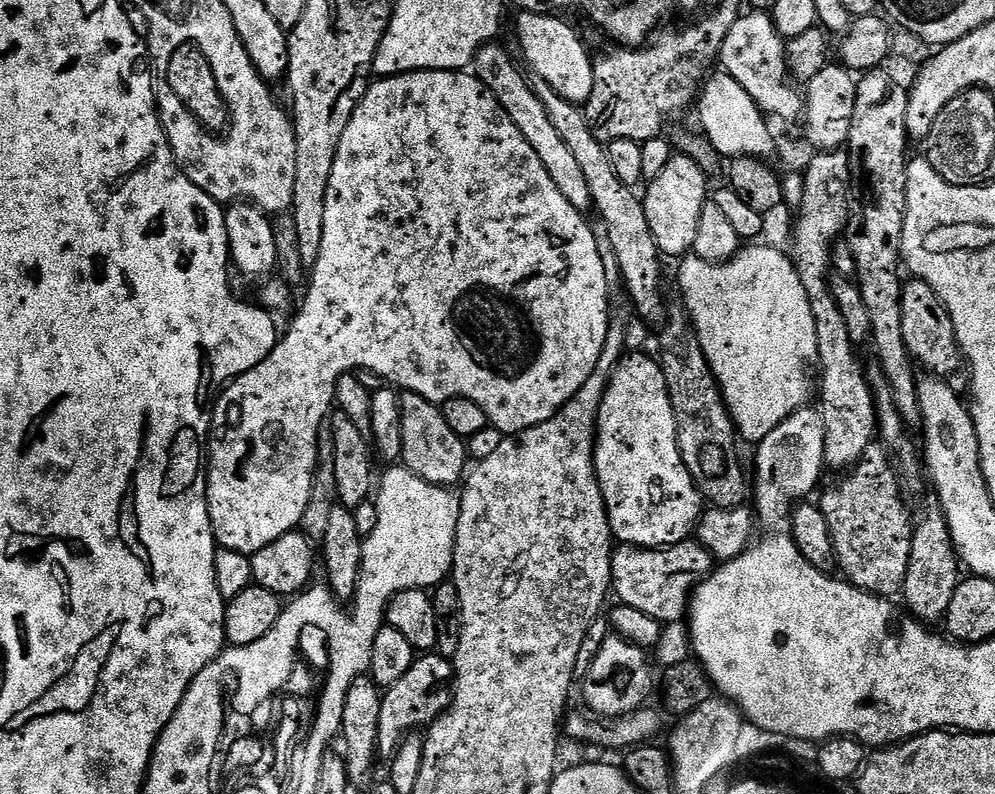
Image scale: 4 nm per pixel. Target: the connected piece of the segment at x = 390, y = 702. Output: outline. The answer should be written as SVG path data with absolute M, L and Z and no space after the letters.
M436 654L421 655L410 670L406 670L406 674L402 674L402 678L398 678L398 682L391 684L383 693L382 714L378 718L378 752L381 757L395 756L405 739L403 736L411 728L431 724L445 709L444 687L453 683L454 664L451 659L443 660L440 656L432 655Z

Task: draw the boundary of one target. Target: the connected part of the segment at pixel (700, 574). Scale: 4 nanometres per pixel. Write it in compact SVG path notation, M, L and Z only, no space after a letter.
M689 538L681 542L681 544L676 544L673 548L634 548L630 544L620 544L619 547L613 551L612 554L612 588L614 589L620 597L618 597L619 603L629 604L637 610L642 610L643 614L648 614L651 618L659 620L661 622L680 622L689 615L690 605L692 603L692 593L700 587L703 580L707 580L710 573L714 568L714 557L703 544L697 542L695 539Z

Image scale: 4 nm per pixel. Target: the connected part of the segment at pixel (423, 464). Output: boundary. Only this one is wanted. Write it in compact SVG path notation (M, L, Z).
M405 391L400 397L400 409L402 410L400 460L403 467L409 468L411 472L425 476L427 480L437 484L445 486L459 485L466 469L469 467L470 448L466 440L450 428L441 405L432 404L418 394Z

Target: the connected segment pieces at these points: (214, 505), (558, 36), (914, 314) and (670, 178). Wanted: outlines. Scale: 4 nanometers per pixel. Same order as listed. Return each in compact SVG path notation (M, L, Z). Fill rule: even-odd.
M291 327L285 332L285 336L283 333L277 339L276 348L267 358L258 362L258 366L241 371L237 375L240 377L221 394L220 401L216 404L216 412L214 408L214 423L211 425L206 445L206 475L208 478L208 513L212 523L212 532L216 536L216 543L221 548L229 548L249 554L262 550L262 546L272 540L277 540L282 534L293 531L301 523L307 504L311 500L319 462L319 434L325 427L326 421L336 404L336 389L332 386L332 380L338 383L339 378L332 376L332 368L324 368L324 356L320 356L321 348L314 346L308 340L307 334L300 336L298 330Z
M520 12L516 20L516 40L529 66L539 79L550 86L570 103L587 105L594 90L594 63L590 49L584 44L581 33L575 32L559 15L547 12Z
M912 278L905 283L902 294L901 326L907 351L920 359L936 378L951 378L962 364L962 349L958 329L952 321L946 302L925 280Z
M683 154L673 155L672 161L647 185L648 193L643 193L642 199L645 206L646 218L650 224L650 230L657 240L657 246L665 257L676 256L683 258L695 249L696 239L698 238L698 228L702 222L702 212L710 203L710 192L708 196L709 173L700 168L700 164Z

